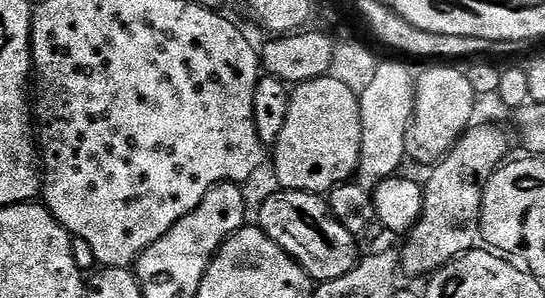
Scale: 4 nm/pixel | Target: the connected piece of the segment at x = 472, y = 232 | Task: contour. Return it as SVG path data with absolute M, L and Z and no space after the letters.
M477 125L466 129L465 133L457 140L451 152L441 158L436 165L428 170L429 178L424 178L423 211L417 221L417 226L407 235L405 246L399 249L400 272L405 277L428 278L442 269L448 261L453 261L463 253L470 253L478 248L481 241L481 204L483 191L493 174L506 164L509 153L509 137L497 125Z

